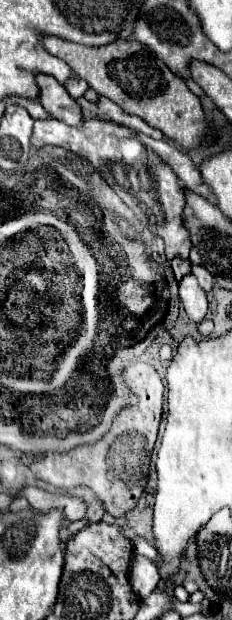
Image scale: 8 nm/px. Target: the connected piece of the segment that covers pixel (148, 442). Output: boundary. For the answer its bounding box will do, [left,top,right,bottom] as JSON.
[30,363,164,517]

